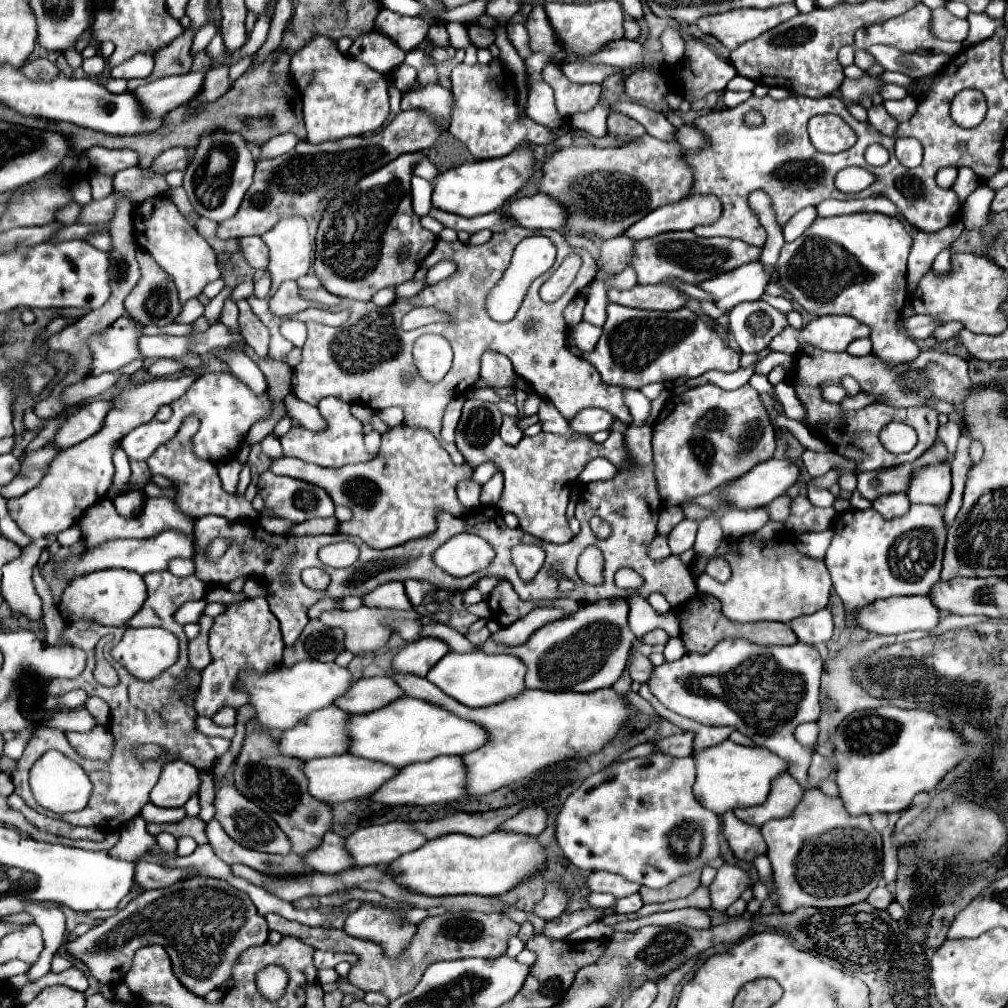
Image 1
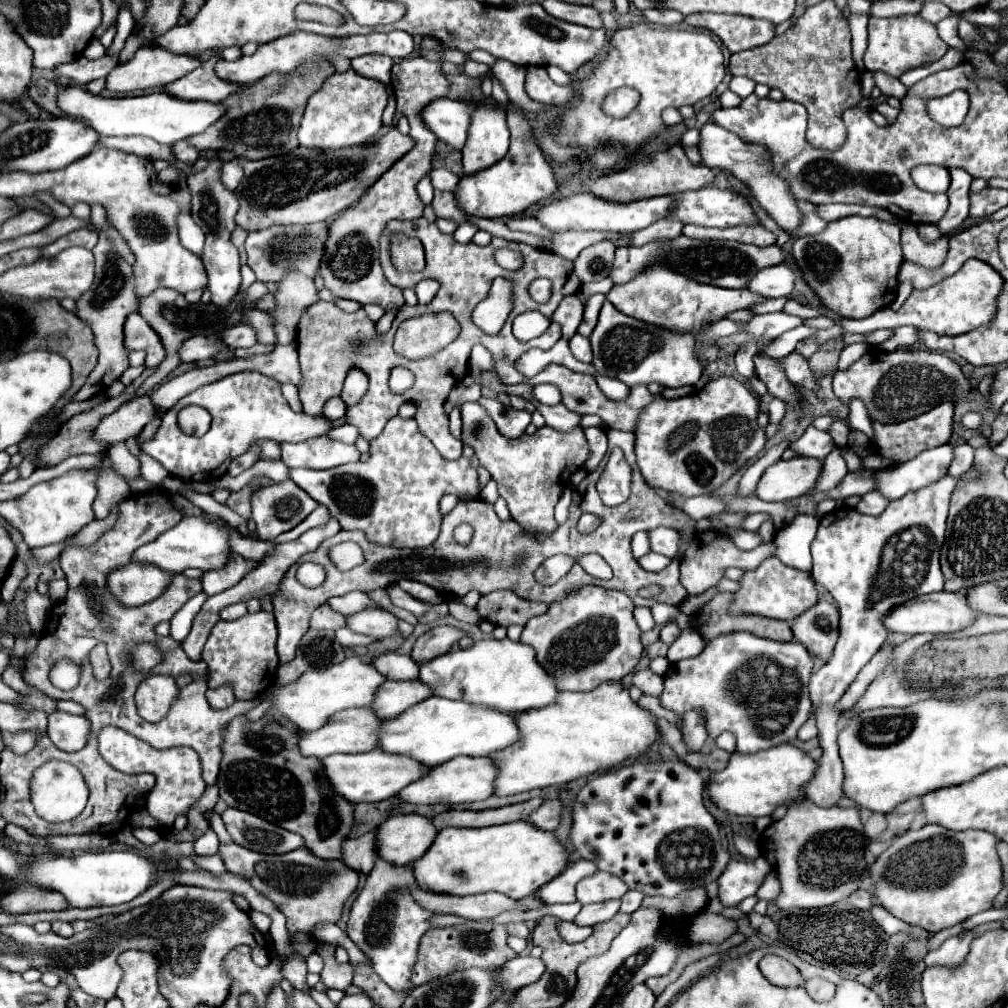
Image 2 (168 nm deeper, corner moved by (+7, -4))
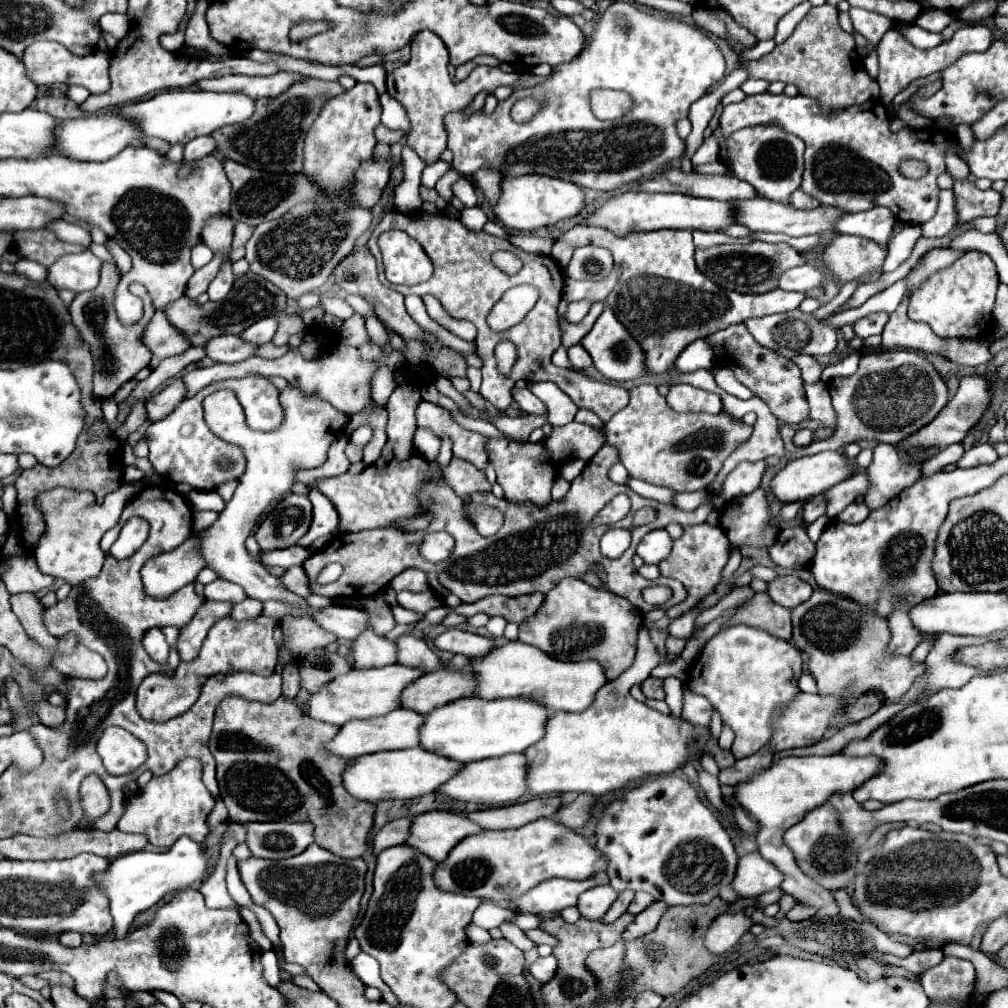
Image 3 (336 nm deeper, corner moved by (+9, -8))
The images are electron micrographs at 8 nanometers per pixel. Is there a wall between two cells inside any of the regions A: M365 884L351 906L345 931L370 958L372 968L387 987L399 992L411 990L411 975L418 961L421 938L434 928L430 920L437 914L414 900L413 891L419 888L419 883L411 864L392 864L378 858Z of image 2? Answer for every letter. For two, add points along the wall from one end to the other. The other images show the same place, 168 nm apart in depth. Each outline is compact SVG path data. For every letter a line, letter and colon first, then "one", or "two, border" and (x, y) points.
A: one

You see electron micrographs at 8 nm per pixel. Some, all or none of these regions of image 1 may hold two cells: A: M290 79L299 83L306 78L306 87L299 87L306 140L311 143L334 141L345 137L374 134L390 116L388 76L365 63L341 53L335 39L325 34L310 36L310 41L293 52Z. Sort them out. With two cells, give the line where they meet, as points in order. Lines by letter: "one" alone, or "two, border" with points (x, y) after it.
A: one

